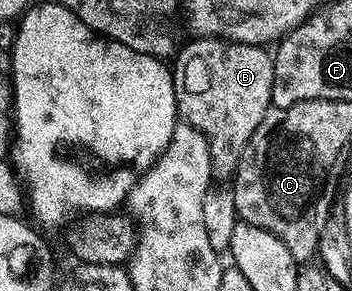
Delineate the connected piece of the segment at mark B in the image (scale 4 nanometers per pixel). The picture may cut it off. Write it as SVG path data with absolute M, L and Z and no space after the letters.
M208 36L190 41L177 50L172 61L176 114L207 141L213 176L227 180L235 176L244 144L272 107L273 56L261 44L231 43Z

